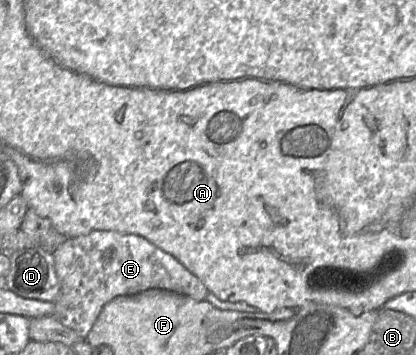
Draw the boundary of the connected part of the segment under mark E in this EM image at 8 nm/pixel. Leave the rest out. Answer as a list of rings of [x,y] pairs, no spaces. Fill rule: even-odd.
[[[93,231],[67,238],[53,252],[53,258],[61,285],[54,315],[83,339],[87,338],[105,305],[116,297],[164,289],[205,301],[209,293],[206,286],[174,256],[134,234]]]

